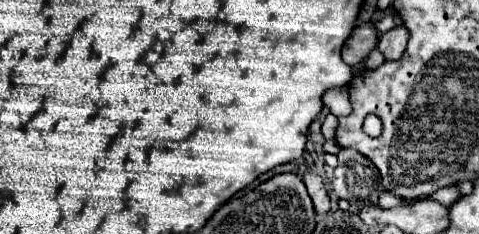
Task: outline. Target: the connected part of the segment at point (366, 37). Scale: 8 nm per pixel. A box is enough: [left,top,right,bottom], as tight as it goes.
[342,23,378,65]

